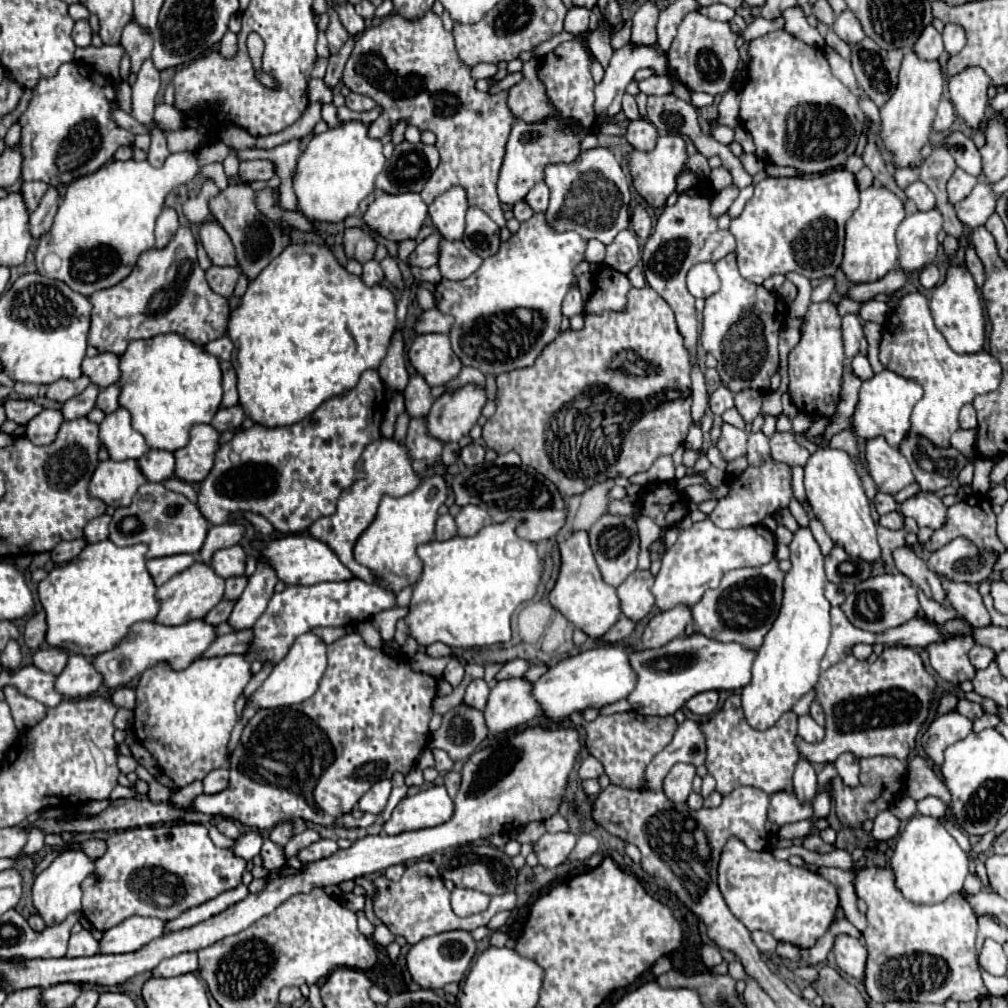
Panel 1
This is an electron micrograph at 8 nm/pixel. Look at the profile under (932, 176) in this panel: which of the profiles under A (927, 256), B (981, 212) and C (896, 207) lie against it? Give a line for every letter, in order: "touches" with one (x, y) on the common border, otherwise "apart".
A: touches (942, 216)
B: touches (958, 217)
C: apart

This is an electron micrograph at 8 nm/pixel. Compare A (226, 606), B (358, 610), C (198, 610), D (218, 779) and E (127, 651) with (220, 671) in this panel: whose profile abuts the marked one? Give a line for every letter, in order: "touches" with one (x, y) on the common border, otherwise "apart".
A: apart
B: touches (249, 660)
C: apart
D: touches (214, 769)
E: touches (169, 665)

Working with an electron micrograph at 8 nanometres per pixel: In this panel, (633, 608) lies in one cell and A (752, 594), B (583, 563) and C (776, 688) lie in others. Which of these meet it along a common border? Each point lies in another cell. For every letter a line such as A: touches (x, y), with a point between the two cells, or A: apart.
A: apart
B: touches (619, 600)
C: apart

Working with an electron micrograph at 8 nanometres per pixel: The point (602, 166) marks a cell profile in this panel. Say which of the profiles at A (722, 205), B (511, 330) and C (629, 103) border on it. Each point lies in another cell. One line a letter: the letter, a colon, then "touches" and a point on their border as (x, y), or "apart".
A: apart
B: touches (563, 230)
C: apart

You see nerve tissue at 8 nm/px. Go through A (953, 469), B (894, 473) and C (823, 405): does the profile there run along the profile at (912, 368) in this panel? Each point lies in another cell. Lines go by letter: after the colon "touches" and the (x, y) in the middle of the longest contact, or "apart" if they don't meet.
A: touches (929, 439)
B: apart
C: apart

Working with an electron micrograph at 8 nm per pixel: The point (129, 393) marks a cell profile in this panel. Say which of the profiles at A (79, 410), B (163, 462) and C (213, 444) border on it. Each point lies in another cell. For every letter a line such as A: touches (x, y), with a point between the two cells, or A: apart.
A: apart
B: touches (163, 449)
C: touches (189, 435)

